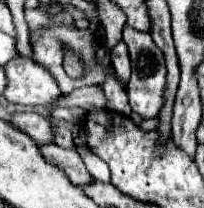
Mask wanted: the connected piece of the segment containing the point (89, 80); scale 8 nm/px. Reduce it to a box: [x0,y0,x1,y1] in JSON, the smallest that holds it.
[30,26,108,94]

